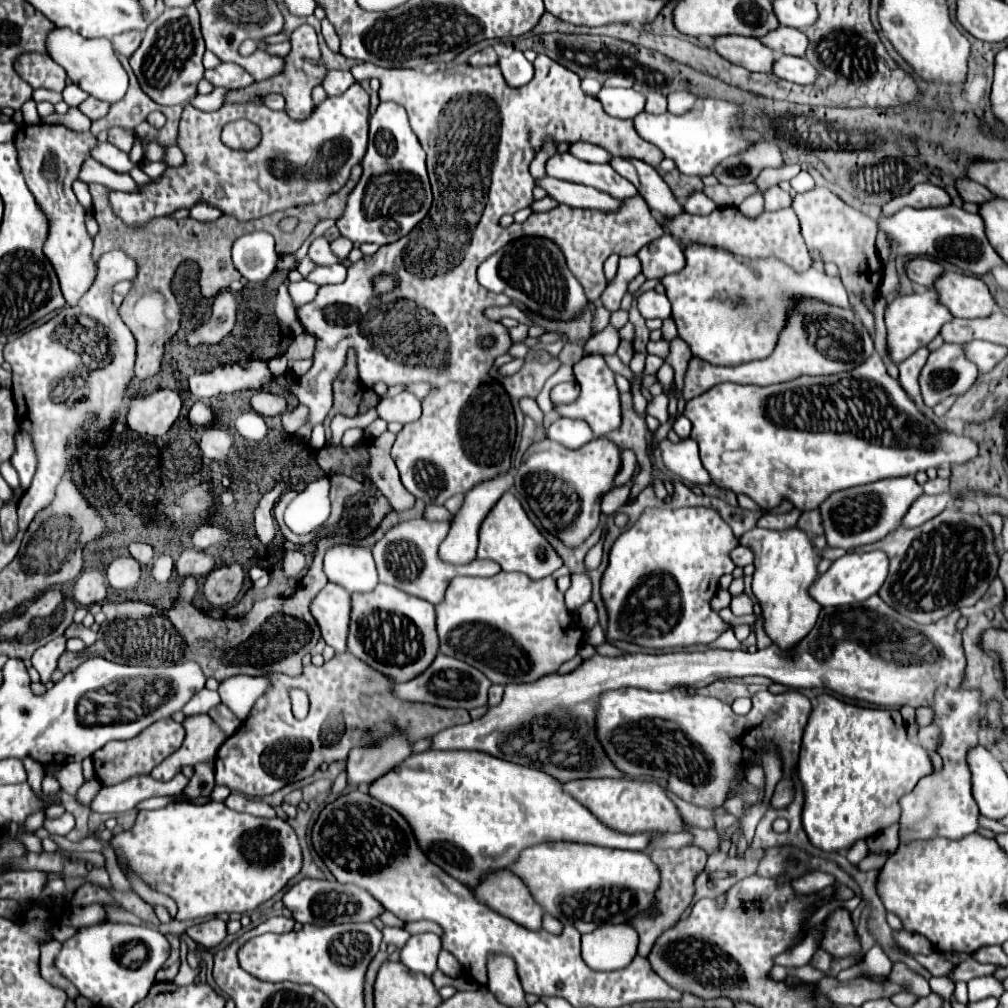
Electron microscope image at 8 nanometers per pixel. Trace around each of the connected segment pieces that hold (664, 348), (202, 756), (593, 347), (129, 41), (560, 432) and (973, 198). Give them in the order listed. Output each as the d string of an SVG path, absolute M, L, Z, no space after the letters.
M663 339L658 341L650 340L647 343L646 350L648 354L661 356L661 358L667 358L669 354L669 344Z
M187 716L183 722L185 738L183 746L165 759L151 776L155 780L171 780L184 766L195 766L199 762L213 760L221 746L221 740L227 736L209 716Z
M610 324L597 336L591 337L584 345L585 354L616 354L620 344L620 336L617 330Z
M123 32L123 34L117 34L113 38L113 48L115 48L115 52L119 52L119 54L129 58L139 48L141 38L143 38L141 32Z
M559 418L549 426L547 436L551 440L563 444L565 448L581 448L583 444L587 444L593 438L593 432L587 426L587 422L583 422L583 420Z
M963 178L963 182L959 182L959 196L965 202L975 202L975 204L981 204L981 202L987 202L993 198L993 194L985 186L981 186L973 180L967 180L967 178Z

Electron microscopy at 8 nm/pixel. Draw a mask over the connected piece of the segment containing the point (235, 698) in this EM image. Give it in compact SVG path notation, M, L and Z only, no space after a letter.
M231 676L219 684L219 696L241 720L247 718L255 700L265 692L267 680L264 677Z

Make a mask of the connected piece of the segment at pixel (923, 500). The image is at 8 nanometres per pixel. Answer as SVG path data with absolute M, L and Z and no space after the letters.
M945 492L945 494L939 494L939 496L919 496L913 506L909 508L907 516L903 518L903 526L907 528L913 528L913 526L919 526L921 522L925 522L927 518L935 518L937 514L941 514L947 506L947 502L951 500L951 494Z

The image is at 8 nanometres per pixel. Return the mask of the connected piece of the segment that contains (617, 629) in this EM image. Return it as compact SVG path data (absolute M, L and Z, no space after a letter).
M679 508L679 510L645 510L643 516L627 528L613 544L609 566L601 578L601 598L607 608L607 640L625 640L643 648L687 648L695 644L711 644L729 628L717 612L711 610L711 598L719 590L719 578L731 574L735 564L729 552L737 546L737 538L719 514L711 508Z

